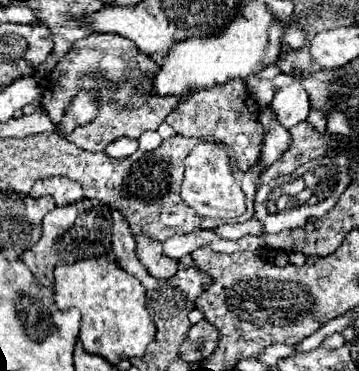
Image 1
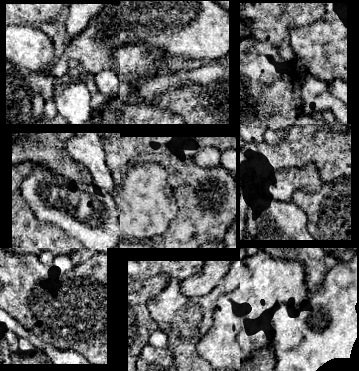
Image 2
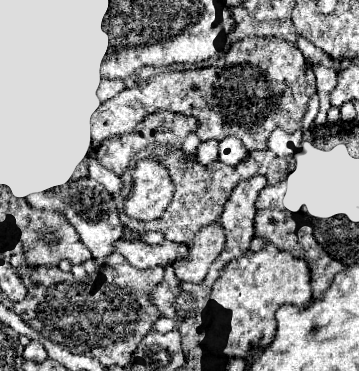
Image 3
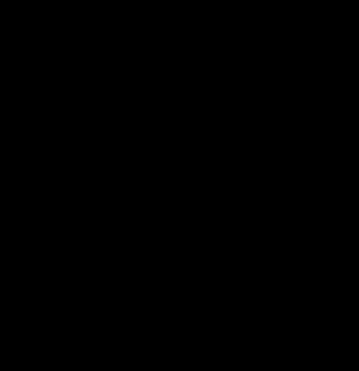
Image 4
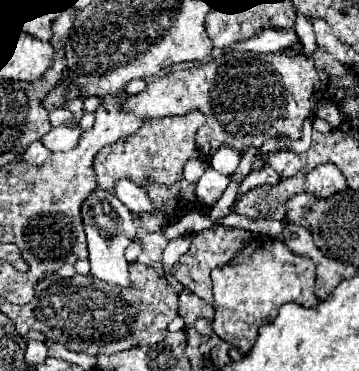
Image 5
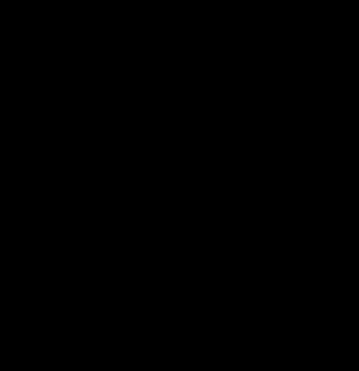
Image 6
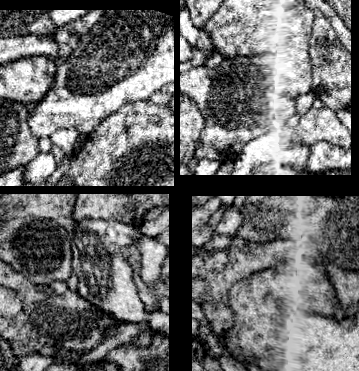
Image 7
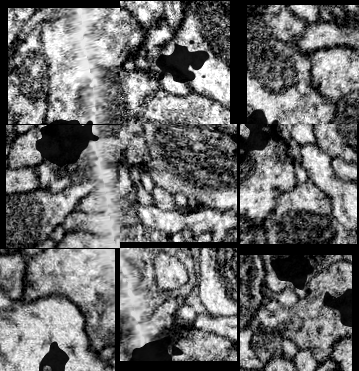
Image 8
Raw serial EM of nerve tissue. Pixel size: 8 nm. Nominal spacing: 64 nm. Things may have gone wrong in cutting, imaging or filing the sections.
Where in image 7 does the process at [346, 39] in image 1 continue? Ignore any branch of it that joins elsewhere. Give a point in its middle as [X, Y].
[26, 81]

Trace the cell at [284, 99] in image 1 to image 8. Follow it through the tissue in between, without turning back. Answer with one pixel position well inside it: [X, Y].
[350, 202]

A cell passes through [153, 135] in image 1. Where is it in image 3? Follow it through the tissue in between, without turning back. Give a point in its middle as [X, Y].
[208, 153]

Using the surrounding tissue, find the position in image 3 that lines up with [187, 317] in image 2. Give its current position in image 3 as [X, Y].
[184, 303]

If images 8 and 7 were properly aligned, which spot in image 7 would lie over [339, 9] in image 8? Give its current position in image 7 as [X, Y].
[27, 19]

